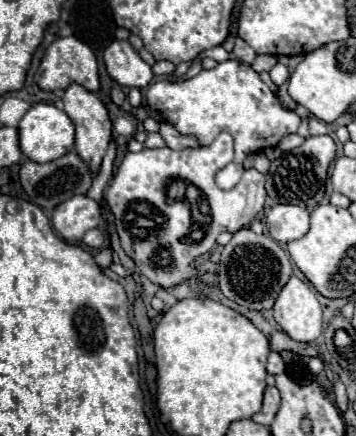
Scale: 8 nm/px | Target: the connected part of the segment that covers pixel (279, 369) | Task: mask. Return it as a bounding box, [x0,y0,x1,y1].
[267,351,285,375]

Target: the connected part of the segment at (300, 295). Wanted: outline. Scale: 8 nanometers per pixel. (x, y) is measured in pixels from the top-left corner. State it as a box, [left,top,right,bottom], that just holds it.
[275,275,323,343]

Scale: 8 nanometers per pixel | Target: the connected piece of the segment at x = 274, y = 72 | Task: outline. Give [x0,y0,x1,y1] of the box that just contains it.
[269,63,289,87]

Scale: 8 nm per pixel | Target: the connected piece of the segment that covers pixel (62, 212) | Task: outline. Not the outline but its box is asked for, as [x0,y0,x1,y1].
[51,195,101,241]

